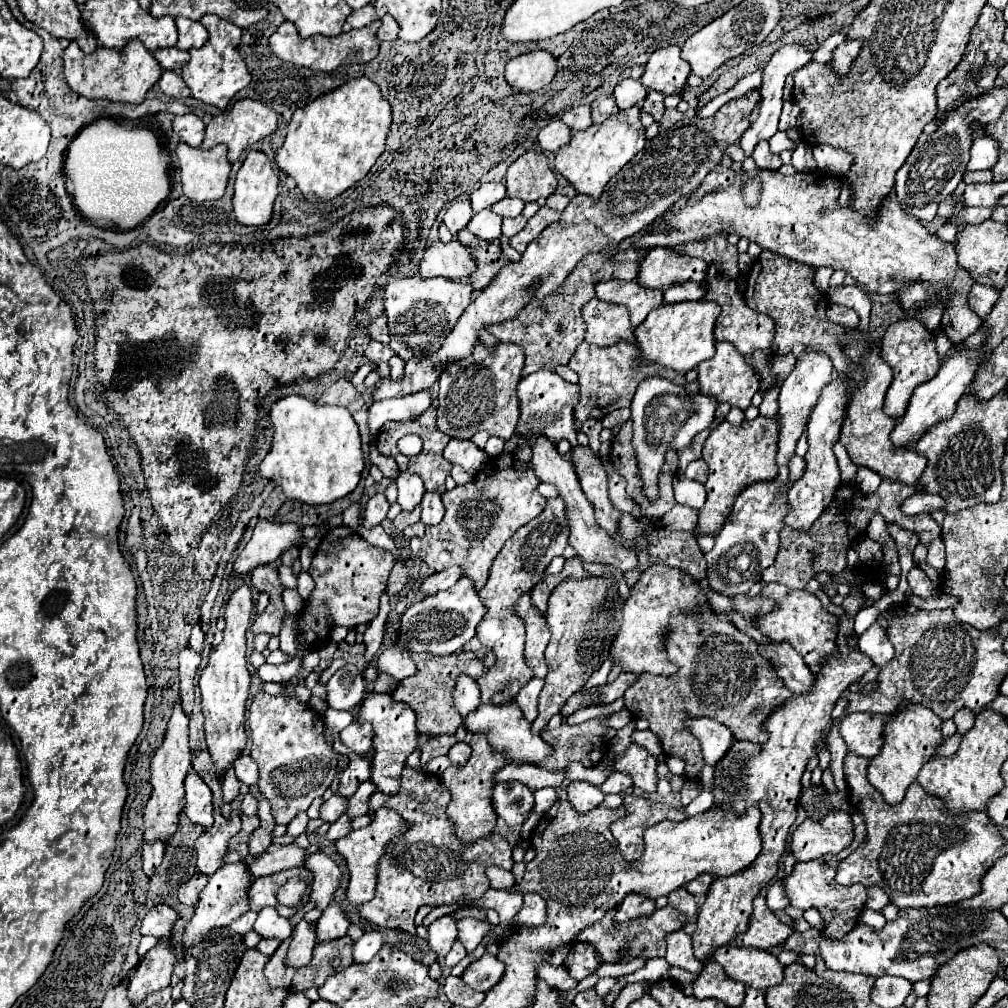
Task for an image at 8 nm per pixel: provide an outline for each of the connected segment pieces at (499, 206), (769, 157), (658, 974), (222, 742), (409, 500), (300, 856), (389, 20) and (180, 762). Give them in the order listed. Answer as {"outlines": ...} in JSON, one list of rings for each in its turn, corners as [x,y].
{"outlines":[[[[504,198],[504,200],[500,200],[500,202],[496,202],[492,206],[492,212],[500,214],[502,218],[508,218],[508,216],[516,218],[516,216],[520,216],[522,208],[524,208],[522,200],[518,200],[518,198]]],[[[760,142],[760,144],[754,148],[752,158],[756,160],[758,168],[762,168],[762,170],[778,170],[778,168],[782,166],[780,156],[778,156],[778,154],[772,154],[772,152],[768,150],[768,142]]],[[[652,958],[646,962],[644,968],[636,970],[634,974],[628,974],[628,976],[622,976],[620,982],[614,986],[614,990],[608,994],[608,1004],[612,1004],[620,992],[622,986],[626,986],[628,982],[640,982],[640,980],[648,980],[648,982],[658,982],[662,978],[668,978],[668,970],[670,970],[670,964],[666,964],[664,958]]],[[[240,586],[234,590],[224,604],[224,638],[210,652],[206,668],[200,672],[200,692],[202,692],[202,712],[204,712],[204,732],[208,750],[212,760],[218,766],[218,776],[240,756],[240,750],[246,746],[246,728],[244,728],[244,712],[246,700],[250,696],[250,672],[246,662],[246,632],[252,616],[252,592],[248,586]]],[[[402,472],[396,478],[396,486],[398,486],[398,504],[402,506],[402,510],[408,510],[408,512],[420,504],[422,494],[426,492],[422,478],[408,472]]],[[[272,844],[270,848],[266,848],[266,852],[252,858],[246,864],[246,870],[250,872],[252,880],[256,880],[256,878],[270,876],[270,874],[276,874],[276,872],[286,870],[286,868],[302,866],[306,856],[308,856],[306,850],[298,848],[296,844],[288,844],[288,846],[274,846]]],[[[386,14],[382,18],[382,26],[380,26],[376,36],[378,36],[378,40],[396,40],[398,38],[398,24],[396,24],[396,20]]],[[[180,700],[174,702],[172,716],[164,734],[164,742],[156,750],[152,762],[150,762],[150,784],[152,784],[152,794],[146,802],[144,808],[144,840],[152,842],[156,838],[168,840],[176,828],[178,828],[178,814],[184,808],[184,778],[192,770],[192,750],[188,746],[188,714],[182,710]]]]}

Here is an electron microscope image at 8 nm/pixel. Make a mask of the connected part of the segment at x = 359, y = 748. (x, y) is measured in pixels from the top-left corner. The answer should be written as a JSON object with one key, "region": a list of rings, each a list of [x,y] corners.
{"region":[[[352,722],[348,728],[340,732],[340,742],[356,756],[362,756],[366,754],[366,750],[372,748],[372,726]]]}

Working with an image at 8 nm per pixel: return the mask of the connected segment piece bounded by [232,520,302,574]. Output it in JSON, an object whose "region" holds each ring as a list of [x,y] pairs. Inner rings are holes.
{"region":[[[258,522],[250,542],[244,546],[240,556],[236,558],[232,572],[244,574],[252,572],[256,566],[274,564],[288,548],[294,544],[302,544],[302,530],[296,524],[274,524],[274,522]]]}

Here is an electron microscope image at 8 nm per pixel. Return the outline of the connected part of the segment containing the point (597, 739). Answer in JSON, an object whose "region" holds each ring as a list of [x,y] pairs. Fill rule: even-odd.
{"region":[[[600,718],[582,722],[578,726],[560,726],[556,730],[544,730],[542,738],[554,746],[554,754],[540,766],[546,770],[558,770],[568,766],[572,760],[582,762],[586,768],[596,766],[604,756],[602,738],[608,728],[602,726]]]}

